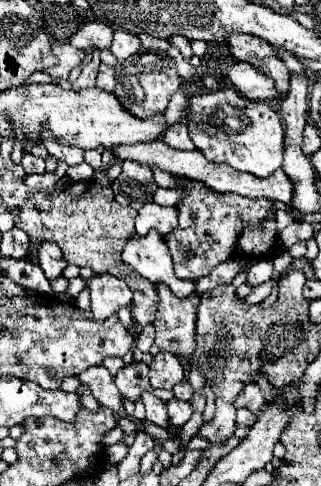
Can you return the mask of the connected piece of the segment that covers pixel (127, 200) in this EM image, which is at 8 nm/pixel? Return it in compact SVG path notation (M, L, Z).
M124 162L122 174L110 184L116 200L124 206L132 206L138 210L146 202L154 200L156 182L152 176L152 170L136 164L136 162Z

